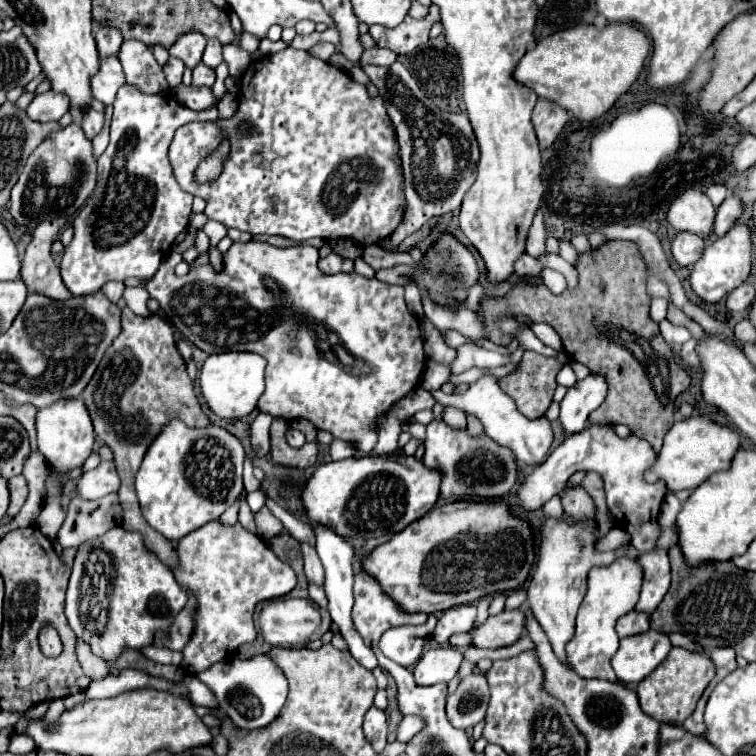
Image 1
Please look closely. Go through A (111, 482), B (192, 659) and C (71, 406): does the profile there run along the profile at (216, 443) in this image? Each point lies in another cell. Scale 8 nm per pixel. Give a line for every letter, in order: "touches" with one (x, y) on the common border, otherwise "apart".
A: apart
B: touches (197, 529)
C: apart

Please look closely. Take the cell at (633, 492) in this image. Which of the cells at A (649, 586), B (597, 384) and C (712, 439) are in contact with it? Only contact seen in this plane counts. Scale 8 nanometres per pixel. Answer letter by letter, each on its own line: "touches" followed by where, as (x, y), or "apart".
A: touches (647, 551)
B: touches (577, 431)
C: touches (656, 480)

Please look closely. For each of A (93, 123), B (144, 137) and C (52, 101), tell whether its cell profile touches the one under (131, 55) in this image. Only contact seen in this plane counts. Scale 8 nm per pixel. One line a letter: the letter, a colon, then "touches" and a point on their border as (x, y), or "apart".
A: apart
B: touches (144, 92)
C: apart

